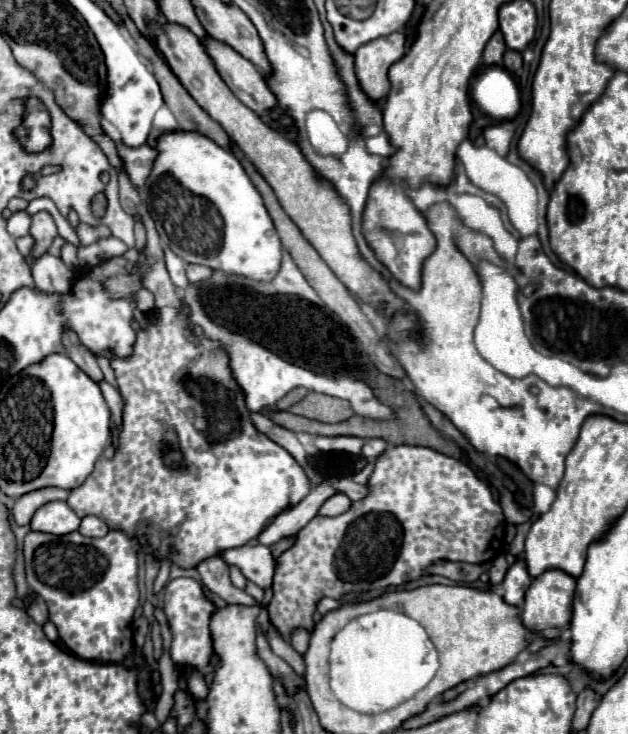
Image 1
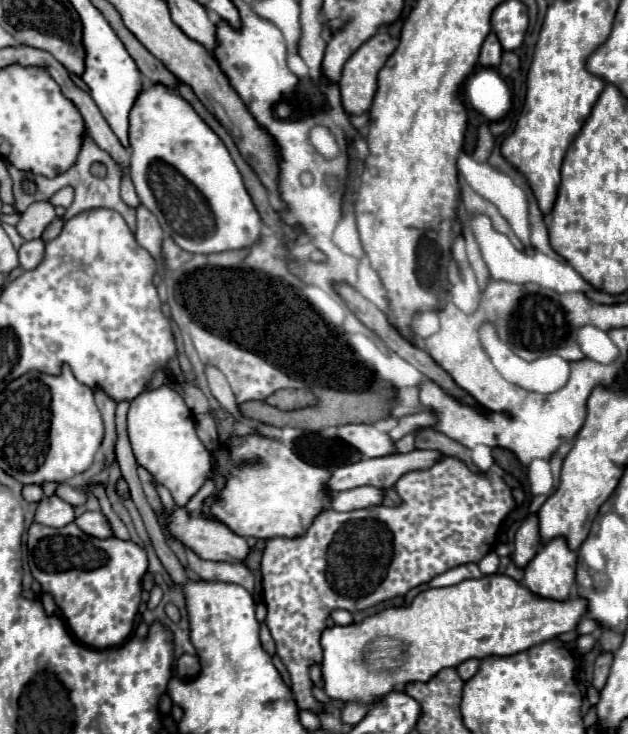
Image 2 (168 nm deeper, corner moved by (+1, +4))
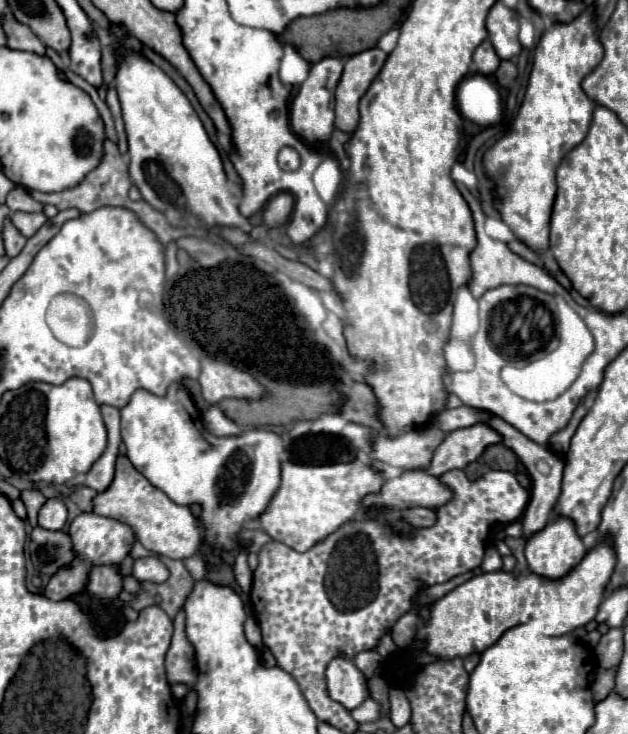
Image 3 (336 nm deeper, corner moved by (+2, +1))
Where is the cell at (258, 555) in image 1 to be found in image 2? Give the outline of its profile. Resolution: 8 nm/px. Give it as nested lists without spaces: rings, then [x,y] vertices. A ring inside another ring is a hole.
[[[177,508],[169,518],[167,518],[169,532],[173,534],[175,540],[179,540],[183,546],[189,546],[195,550],[197,556],[205,560],[215,560],[215,562],[231,562],[231,564],[243,564],[247,554],[249,554],[249,544],[243,536],[233,534],[225,524],[217,520],[209,520],[203,516],[189,516],[185,508]]]

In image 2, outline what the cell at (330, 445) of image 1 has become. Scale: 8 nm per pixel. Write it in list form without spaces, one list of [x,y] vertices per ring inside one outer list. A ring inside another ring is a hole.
[[[347,424],[347,426],[339,426],[337,434],[341,440],[357,448],[365,458],[395,454],[395,444],[391,442],[391,438],[385,432],[379,432],[375,426]]]

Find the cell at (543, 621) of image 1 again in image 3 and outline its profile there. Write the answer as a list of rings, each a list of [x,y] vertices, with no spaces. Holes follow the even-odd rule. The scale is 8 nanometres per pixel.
[[[556,515],[546,523],[546,527],[542,531],[536,531],[534,535],[530,535],[526,539],[526,559],[528,559],[530,571],[534,571],[542,577],[548,577],[548,579],[564,577],[574,565],[578,565],[582,561],[584,555],[586,555],[584,541],[576,533],[576,527],[570,517]]]

